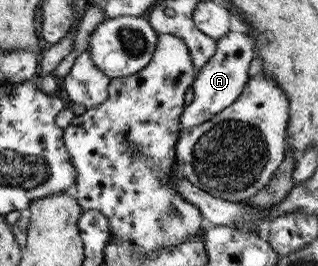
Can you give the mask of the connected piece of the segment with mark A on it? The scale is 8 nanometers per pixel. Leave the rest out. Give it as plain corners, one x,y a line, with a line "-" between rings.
229,32
217,42
215,54
197,71
192,85
194,97
190,105
186,106
182,112
180,132
188,131
191,127
212,119
212,116
224,111
238,99
248,82
250,61
254,59
255,51
253,39
244,33

